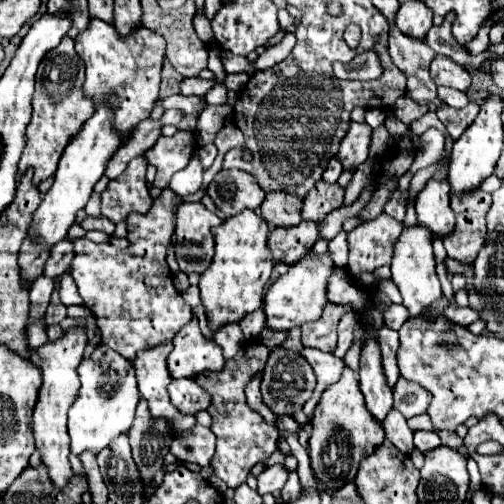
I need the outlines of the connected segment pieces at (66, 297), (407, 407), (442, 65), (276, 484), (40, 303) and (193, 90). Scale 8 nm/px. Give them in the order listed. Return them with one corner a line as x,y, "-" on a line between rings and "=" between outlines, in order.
68,274
62,276
60,300
62,300
66,306
70,306
70,304
82,304
82,298
80,298
80,294
78,294
78,288
74,286
74,280
72,280
=
398,378
394,386
394,408
402,412
404,418
412,418
424,414
430,406
430,392
422,390
416,382
406,382
406,378
=
436,56
430,64
430,76
438,86
450,86
456,90
468,90
470,88
470,72
462,68
460,64
452,62
448,56
=
270,466
266,468
260,476
258,476
258,494
268,494
268,492
276,492
284,486
288,478
288,472
284,470
284,466
=
38,277
29,290
30,312
33,319
40,319
45,316
50,297
54,289
54,280
46,277
=
184,78
180,84
180,94
182,96
200,96
206,94
212,88
210,80
202,80
202,78

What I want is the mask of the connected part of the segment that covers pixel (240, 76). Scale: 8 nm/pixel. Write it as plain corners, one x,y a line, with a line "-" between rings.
238,72
238,74
228,74
225,79
225,85
228,90
240,92
248,82
248,74
246,72

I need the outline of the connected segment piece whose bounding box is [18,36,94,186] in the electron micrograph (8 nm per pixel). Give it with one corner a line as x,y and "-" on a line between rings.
64,36
62,42
54,50
50,50
50,54
46,54
46,58
42,58
40,62
36,76
36,90
32,98
32,118
26,126
26,146
18,162
18,174
22,174
28,166
34,168
36,186
40,180
56,172
58,160
66,144
94,112
94,102
84,96
82,84
84,84
84,62
82,58
78,58
72,38

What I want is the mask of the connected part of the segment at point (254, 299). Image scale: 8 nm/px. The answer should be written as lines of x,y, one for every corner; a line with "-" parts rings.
244,210
242,214
230,216
214,228
216,254
212,258
212,264
200,276
198,282
200,298
208,312
212,328
224,326
228,322
238,322
244,318
244,312
254,312
262,308
264,288
274,268
274,262
266,246
268,234
268,222
254,210

